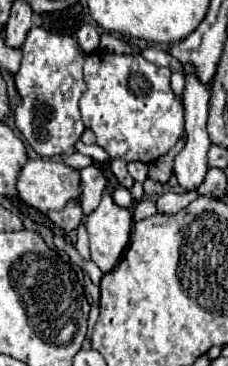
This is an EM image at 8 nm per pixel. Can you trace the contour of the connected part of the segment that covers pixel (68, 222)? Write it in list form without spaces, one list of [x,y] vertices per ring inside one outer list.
[[[72,200],[72,202],[68,202],[62,210],[56,210],[56,212],[48,212],[46,214],[58,228],[62,228],[62,230],[66,230],[66,232],[70,232],[70,230],[76,230],[80,224],[82,224],[82,220],[84,220],[84,212],[82,212],[82,206],[76,202],[76,200]]]

